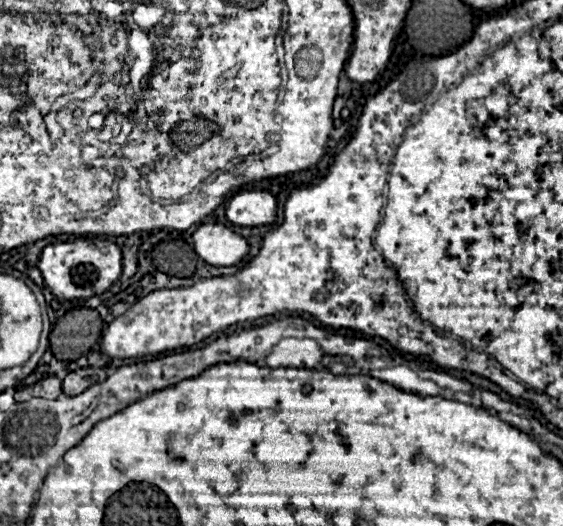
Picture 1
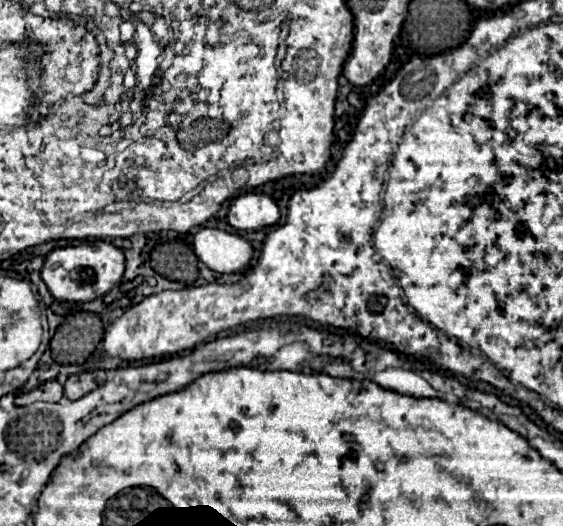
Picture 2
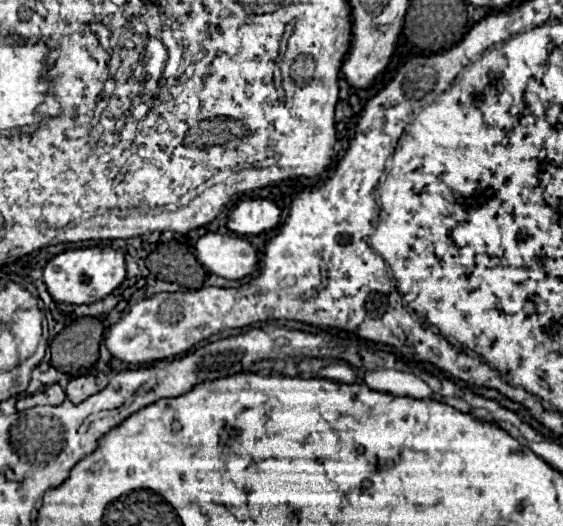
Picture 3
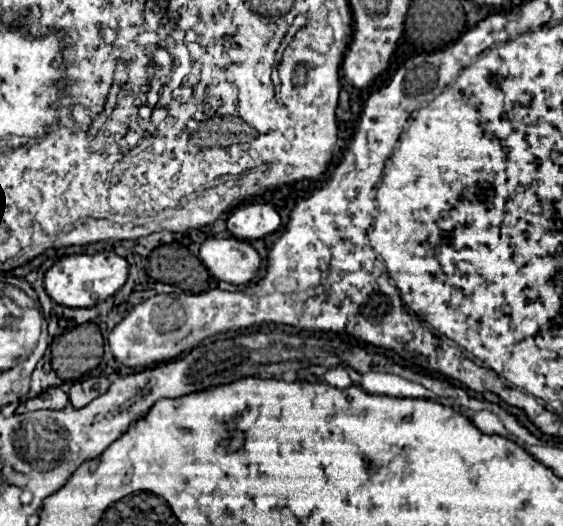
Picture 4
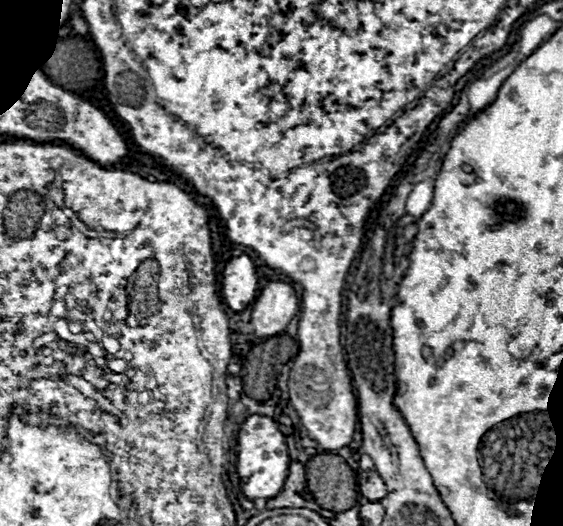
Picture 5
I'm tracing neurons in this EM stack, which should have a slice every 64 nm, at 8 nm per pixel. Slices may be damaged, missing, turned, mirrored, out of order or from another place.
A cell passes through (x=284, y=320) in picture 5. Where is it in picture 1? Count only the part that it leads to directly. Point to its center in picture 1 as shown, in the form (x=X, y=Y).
(x=218, y=245)

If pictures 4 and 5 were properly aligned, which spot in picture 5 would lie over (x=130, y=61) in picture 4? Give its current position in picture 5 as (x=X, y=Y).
(x=53, y=370)

